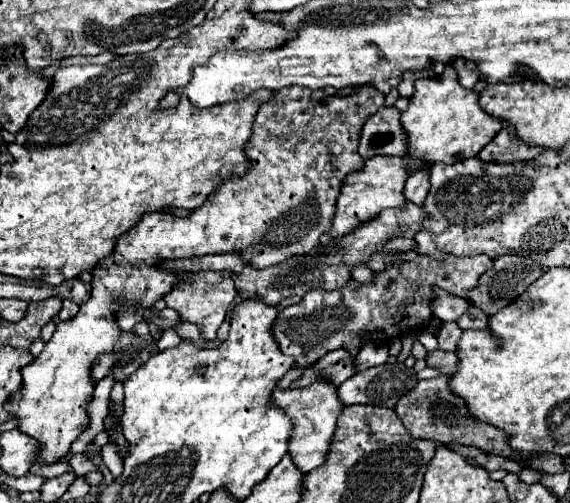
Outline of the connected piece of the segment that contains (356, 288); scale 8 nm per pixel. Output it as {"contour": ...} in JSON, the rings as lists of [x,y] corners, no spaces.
{"contour":[[[422,255],[418,261],[404,261],[400,265],[390,265],[386,271],[376,273],[376,281],[372,285],[362,285],[358,281],[352,281],[344,291],[310,291],[308,295],[302,297],[300,303],[288,305],[280,309],[278,319],[276,319],[276,341],[280,343],[280,349],[292,357],[296,357],[296,367],[302,365],[312,365],[320,357],[324,357],[330,351],[336,349],[348,349],[352,355],[358,353],[360,345],[364,341],[388,341],[396,335],[402,335],[404,331],[422,331],[428,325],[428,319],[432,317],[430,311],[430,287],[440,285],[442,289],[450,291],[452,295],[458,297],[468,297],[468,289],[472,289],[478,281],[478,277],[492,267],[492,259],[486,255],[476,255],[476,257],[456,257],[456,255],[446,255],[444,261],[440,259],[430,259],[428,255]]]}

